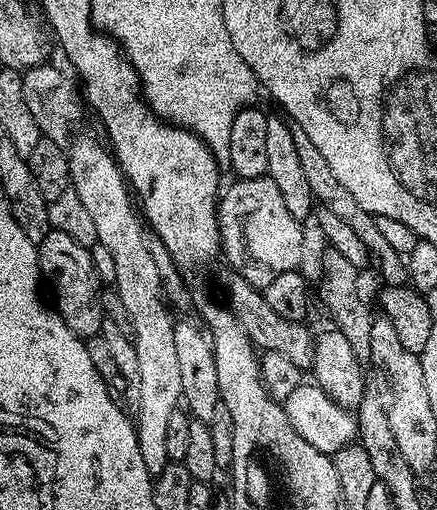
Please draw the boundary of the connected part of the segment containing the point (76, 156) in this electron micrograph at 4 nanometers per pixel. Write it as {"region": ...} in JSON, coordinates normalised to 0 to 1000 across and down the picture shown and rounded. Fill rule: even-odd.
{"region":[[[181,265],[151,288],[165,349],[162,373],[178,378],[188,402],[206,418],[215,443],[224,449],[224,476],[243,480],[245,492],[261,504],[261,567],[270,582],[279,582],[293,633],[302,641],[297,665],[309,673],[316,692],[316,747],[307,753],[307,835],[316,880],[325,880],[325,904],[334,920],[355,935],[371,927],[371,920],[380,920],[389,904],[380,888],[380,831],[389,825],[389,810],[405,806],[416,790],[416,745],[398,678],[398,637],[405,627],[391,618],[396,612],[366,569],[352,504],[343,504],[343,488],[334,488],[332,443],[314,408],[311,414],[302,408],[302,390],[293,384],[297,361],[286,351],[275,322],[236,278],[229,282],[201,265]]]}

